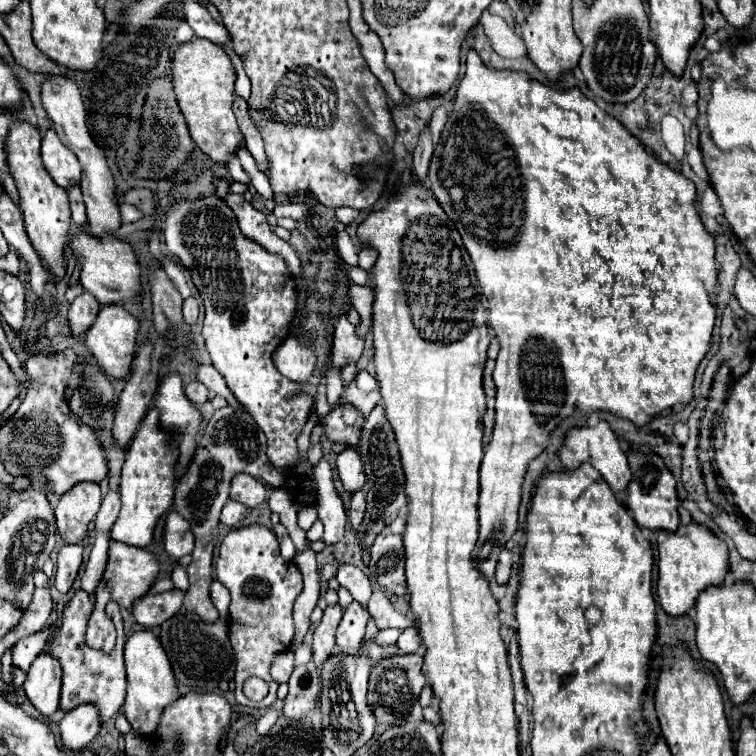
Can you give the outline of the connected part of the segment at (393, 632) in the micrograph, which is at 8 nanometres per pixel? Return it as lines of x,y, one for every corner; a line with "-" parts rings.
384,629
384,631
380,631
378,633
378,643
384,647
384,645
388,645
388,643
394,643
398,637
400,637
400,633
402,633
402,629

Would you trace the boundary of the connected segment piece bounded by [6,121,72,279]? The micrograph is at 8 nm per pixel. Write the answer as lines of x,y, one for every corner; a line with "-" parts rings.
12,121
10,133
8,133
8,167
12,171
12,177
16,179
18,193
20,193
20,209
24,215
24,227
30,237
30,243
34,251
40,255
42,265
58,279
66,275
66,261
64,261
64,247
68,243
68,233
72,227
70,219
70,207
68,207
68,195
64,189
56,187
52,177
42,165
40,159
40,133
36,127
32,127
26,121

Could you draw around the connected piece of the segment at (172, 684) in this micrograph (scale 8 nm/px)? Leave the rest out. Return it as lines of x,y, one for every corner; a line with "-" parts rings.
138,631
132,637
128,637
124,647
124,663
126,663
126,701
124,701
124,715
130,721
132,729
140,735
152,735
160,727
162,713
168,705
172,705
180,691
172,673
170,659
160,643
160,639
152,631

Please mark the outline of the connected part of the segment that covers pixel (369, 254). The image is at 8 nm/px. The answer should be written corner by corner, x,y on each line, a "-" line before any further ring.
362,248
358,253
359,266
369,272
377,260
378,254
373,248

